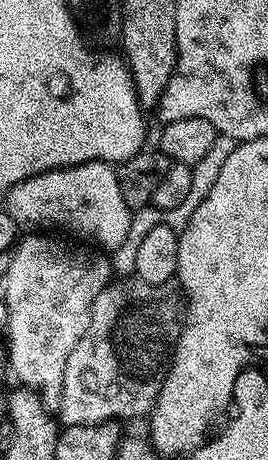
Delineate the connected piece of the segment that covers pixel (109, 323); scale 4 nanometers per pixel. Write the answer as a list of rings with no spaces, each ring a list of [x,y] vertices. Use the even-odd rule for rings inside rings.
[[[126,276],[104,287],[92,304],[88,332],[84,332],[80,344],[72,348],[72,356],[68,356],[68,368],[64,368],[62,401],[56,410],[61,425],[145,419],[160,396],[166,369],[170,366],[178,333],[182,330],[183,318],[184,302],[173,285],[144,284],[137,276]]]

